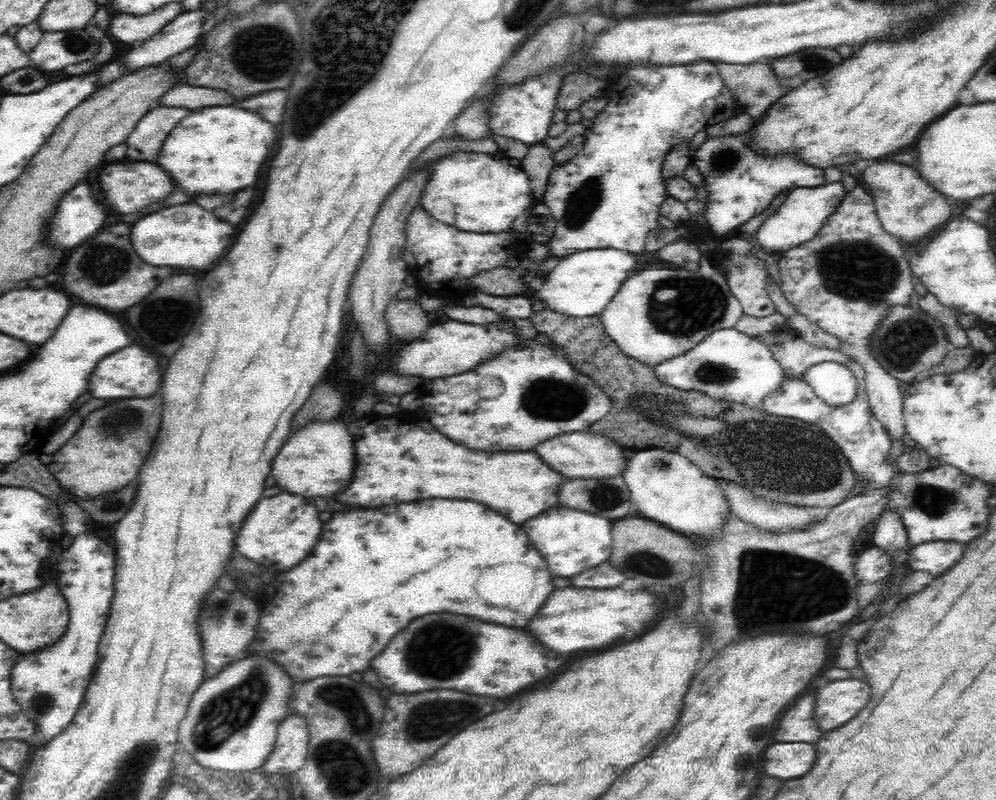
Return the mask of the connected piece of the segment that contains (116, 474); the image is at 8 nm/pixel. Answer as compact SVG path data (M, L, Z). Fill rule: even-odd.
M156 394L152 398L114 400L114 404L102 405L84 416L78 432L52 453L52 461L47 464L61 492L66 491L71 497L91 501L106 493L114 494L136 482L160 430L160 414L162 400Z

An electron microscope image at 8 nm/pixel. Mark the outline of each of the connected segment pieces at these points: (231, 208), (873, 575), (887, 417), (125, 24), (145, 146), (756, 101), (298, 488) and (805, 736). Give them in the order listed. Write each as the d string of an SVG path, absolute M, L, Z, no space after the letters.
M244 188L234 194L218 194L218 196L206 196L194 198L192 202L204 206L204 210L216 214L220 220L226 220L230 224L238 224L248 216L248 208L254 198L254 188Z
M876 547L868 548L868 550L862 552L852 566L857 587L880 583L884 576L890 574L890 566L892 566L890 559Z
M857 186L845 194L836 212L824 223L812 240L785 251L778 261L782 281L781 291L786 300L794 306L797 312L806 315L810 322L838 336L841 340L839 351L852 361L856 361L865 370L865 391L872 412L892 440L902 440L905 434L904 385L897 378L888 374L888 371L872 358L870 349L868 349L868 340L870 340L870 334L876 330L882 316L890 310L890 306L894 304L906 306L910 302L910 294L914 292L914 283L912 283L913 273L910 270L909 262L904 257L905 251L904 242L890 234L880 222L872 195L867 192L866 188Z
M170 3L150 14L134 16L120 13L110 20L108 35L114 36L117 41L126 45L141 44L158 34L182 12L180 3Z
M156 107L137 122L126 139L126 161L155 163L170 131L192 111L184 107Z
M718 62L716 68L720 70L720 77L724 85L731 90L735 102L744 107L744 113L758 120L769 110L774 100L786 92L778 84L774 70L768 64L724 64Z
M336 420L325 423L324 421L313 422L291 433L280 452L277 452L276 460L271 468L271 475L276 478L277 485L287 493L306 498L318 498L318 496L335 498L338 493L343 493L348 488L348 484L352 482L352 474L354 474L354 442L344 422L336 422Z
M817 690L802 696L778 722L774 732L776 742L816 742L820 738L818 725L813 721Z

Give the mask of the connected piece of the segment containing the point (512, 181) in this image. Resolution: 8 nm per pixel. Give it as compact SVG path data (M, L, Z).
M456 151L448 158L437 160L431 170L421 206L432 218L458 230L478 234L511 230L512 222L532 201L530 180L521 159L510 158L504 152L489 155Z

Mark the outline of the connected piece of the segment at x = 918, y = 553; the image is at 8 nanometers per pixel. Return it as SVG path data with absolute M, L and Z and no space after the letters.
M938 540L918 545L908 551L908 566L914 571L928 572L932 576L940 576L952 568L964 554L964 546L960 542Z

